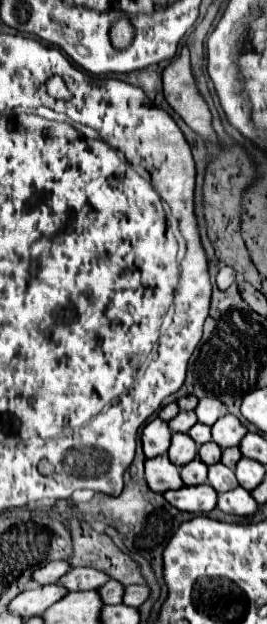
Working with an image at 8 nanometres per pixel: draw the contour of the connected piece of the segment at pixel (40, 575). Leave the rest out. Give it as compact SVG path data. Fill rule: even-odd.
M51 561L45 567L37 569L37 573L33 573L33 579L41 585L49 585L49 583L57 583L67 571L71 569L69 561Z

